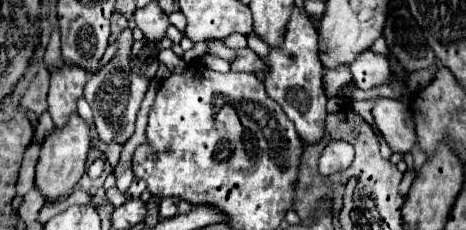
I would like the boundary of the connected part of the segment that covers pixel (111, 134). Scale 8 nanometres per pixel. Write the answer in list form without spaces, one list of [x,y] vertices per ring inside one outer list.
[[[123,29],[117,37],[117,53],[115,57],[103,65],[97,73],[91,75],[91,79],[85,83],[85,99],[89,101],[93,109],[95,127],[99,131],[99,139],[103,143],[119,143],[123,145],[135,129],[135,117],[139,111],[139,105],[147,93],[147,87],[151,79],[143,77],[139,71],[131,67],[131,49],[133,49],[133,35],[131,29]]]

